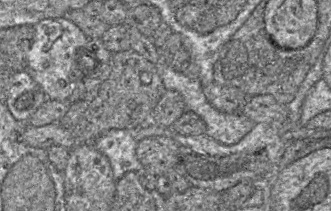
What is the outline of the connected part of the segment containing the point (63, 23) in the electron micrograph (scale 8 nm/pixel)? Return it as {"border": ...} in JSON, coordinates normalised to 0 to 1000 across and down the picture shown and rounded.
{"border":[[[193,81],[130,90],[103,118],[103,142],[85,251],[85,351],[124,412],[145,474],[205,479],[224,398],[208,374],[208,346],[221,313],[230,327],[254,318],[263,237],[251,223],[269,185],[233,118]]]}

